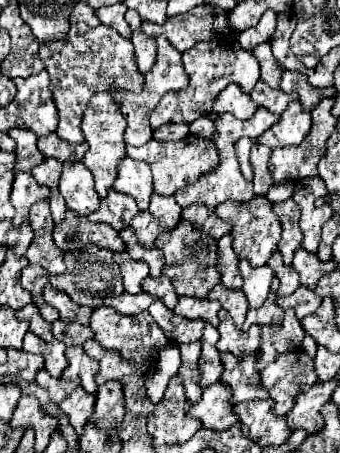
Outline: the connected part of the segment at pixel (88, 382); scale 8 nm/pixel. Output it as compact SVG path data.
M70 346L66 348L66 358L70 360L68 368L64 370L64 378L80 378L80 384L82 388L88 392L88 394L96 394L98 386L94 382L94 376L98 372L98 360L94 358L88 358L82 350L82 346Z

